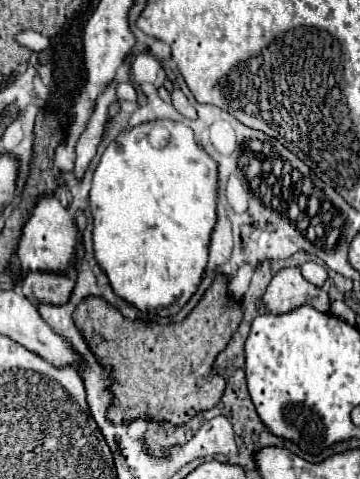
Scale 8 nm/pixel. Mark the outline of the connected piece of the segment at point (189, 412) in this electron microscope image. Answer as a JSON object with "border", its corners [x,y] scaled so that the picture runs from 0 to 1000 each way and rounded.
{"border":[[[606,570],[556,633],[506,674],[406,674],[339,662],[283,620],[233,624],[206,649],[206,670],[239,716],[283,762],[311,766],[317,850],[300,854],[311,883],[372,879],[389,871],[506,887],[544,862],[606,846],[628,795],[589,762],[600,741],[633,720],[678,662],[667,628],[633,616],[633,578]]]}

